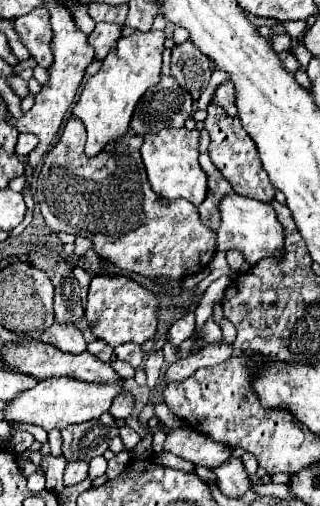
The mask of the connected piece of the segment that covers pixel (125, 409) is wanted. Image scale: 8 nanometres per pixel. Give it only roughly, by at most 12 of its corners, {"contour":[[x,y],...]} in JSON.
{"contour":[[123,390],[109,414],[127,418],[133,410],[133,396]]}

